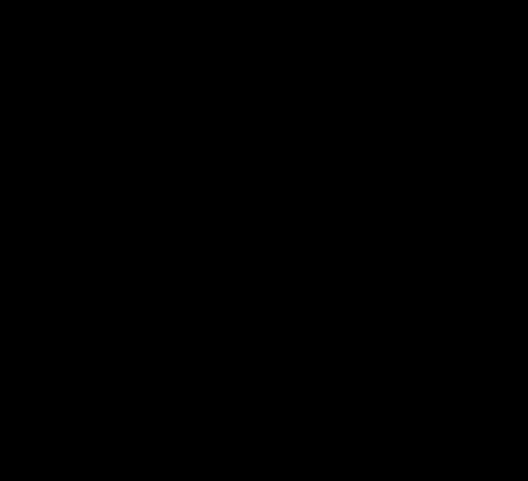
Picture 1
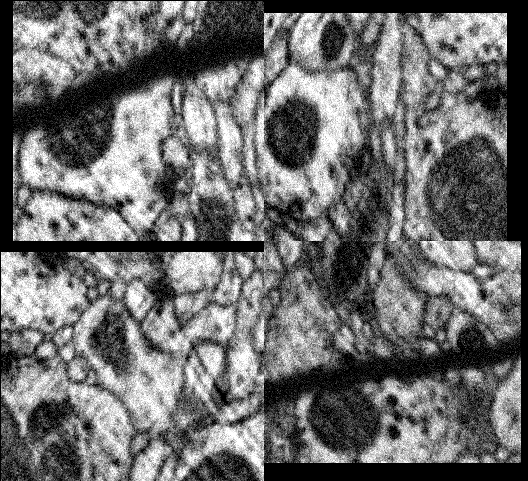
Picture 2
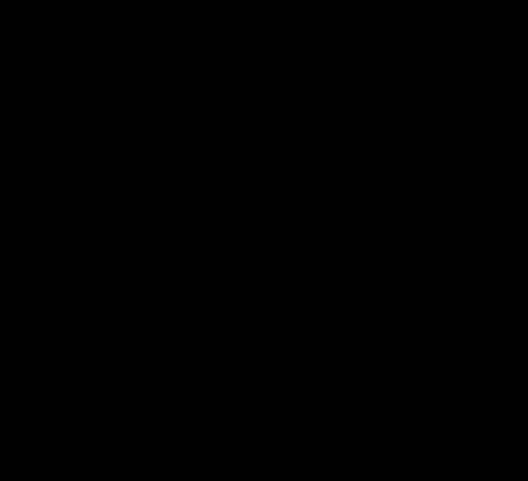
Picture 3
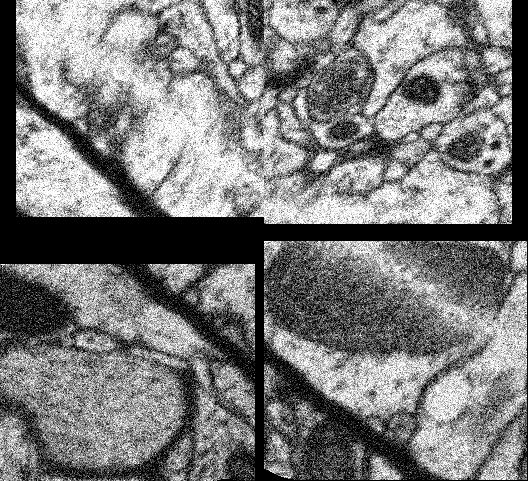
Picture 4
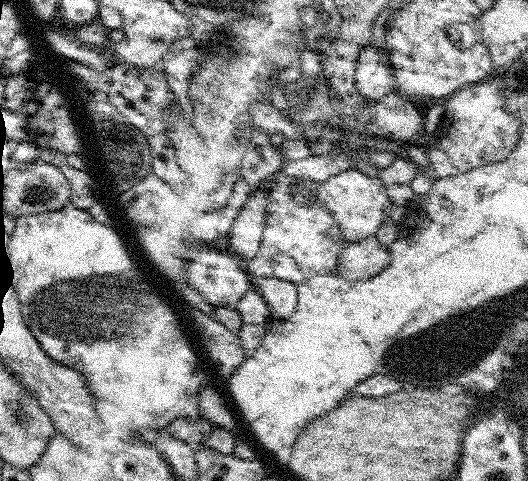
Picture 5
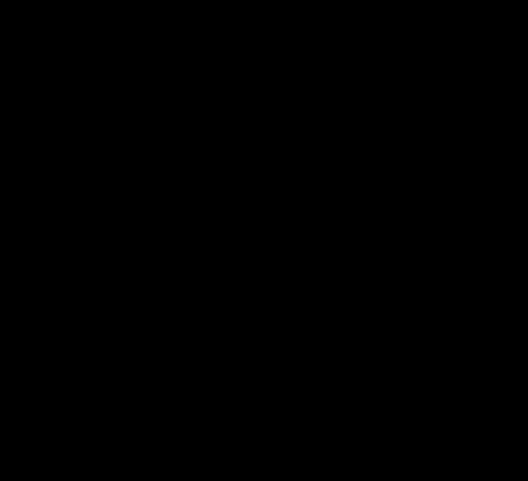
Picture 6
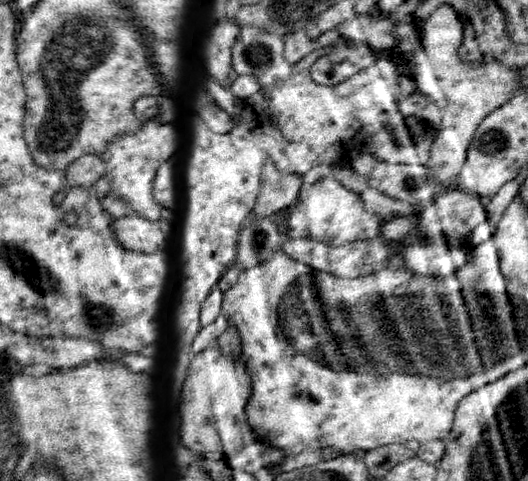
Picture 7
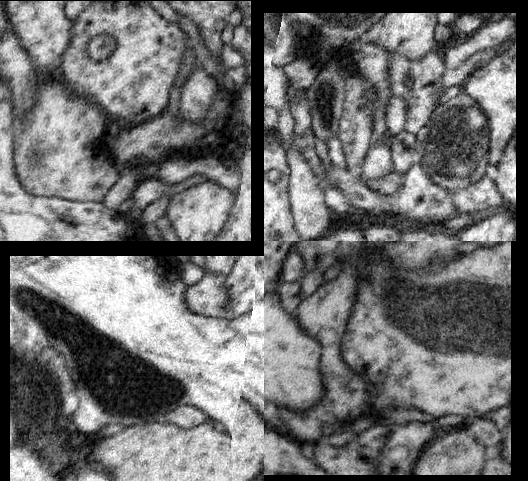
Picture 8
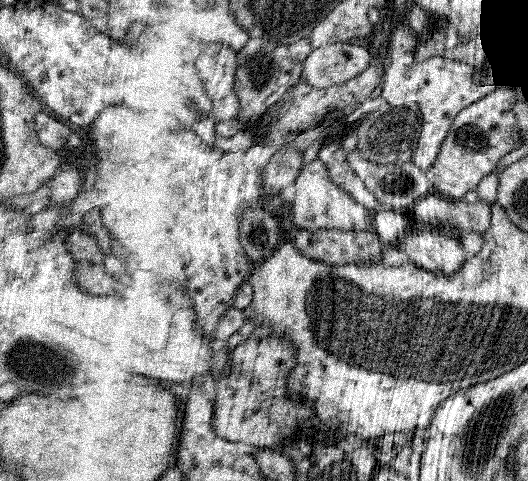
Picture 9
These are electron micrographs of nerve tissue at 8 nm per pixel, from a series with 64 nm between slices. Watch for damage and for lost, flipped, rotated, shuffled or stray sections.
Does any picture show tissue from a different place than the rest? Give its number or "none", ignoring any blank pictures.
2

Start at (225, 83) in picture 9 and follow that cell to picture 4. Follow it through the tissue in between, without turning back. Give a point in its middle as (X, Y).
(219, 5)

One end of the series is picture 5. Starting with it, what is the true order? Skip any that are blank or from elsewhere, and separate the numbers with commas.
5, 8, 4, 9, 7

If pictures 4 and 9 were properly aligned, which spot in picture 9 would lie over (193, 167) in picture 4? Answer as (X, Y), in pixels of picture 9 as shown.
(182, 198)

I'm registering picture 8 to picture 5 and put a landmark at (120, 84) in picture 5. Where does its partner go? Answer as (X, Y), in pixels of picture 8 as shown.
(439, 78)

